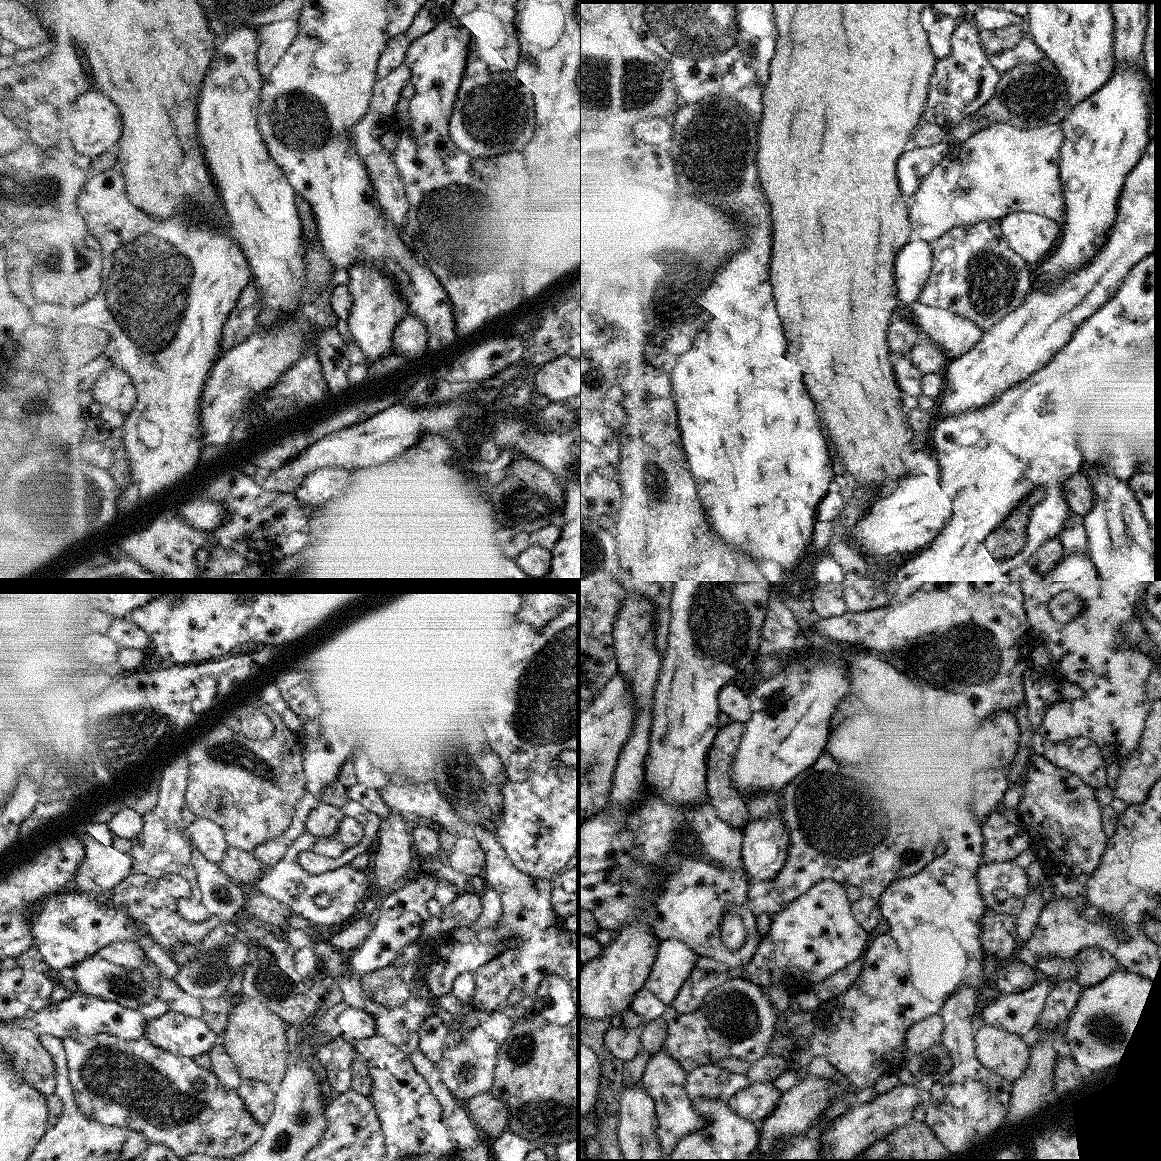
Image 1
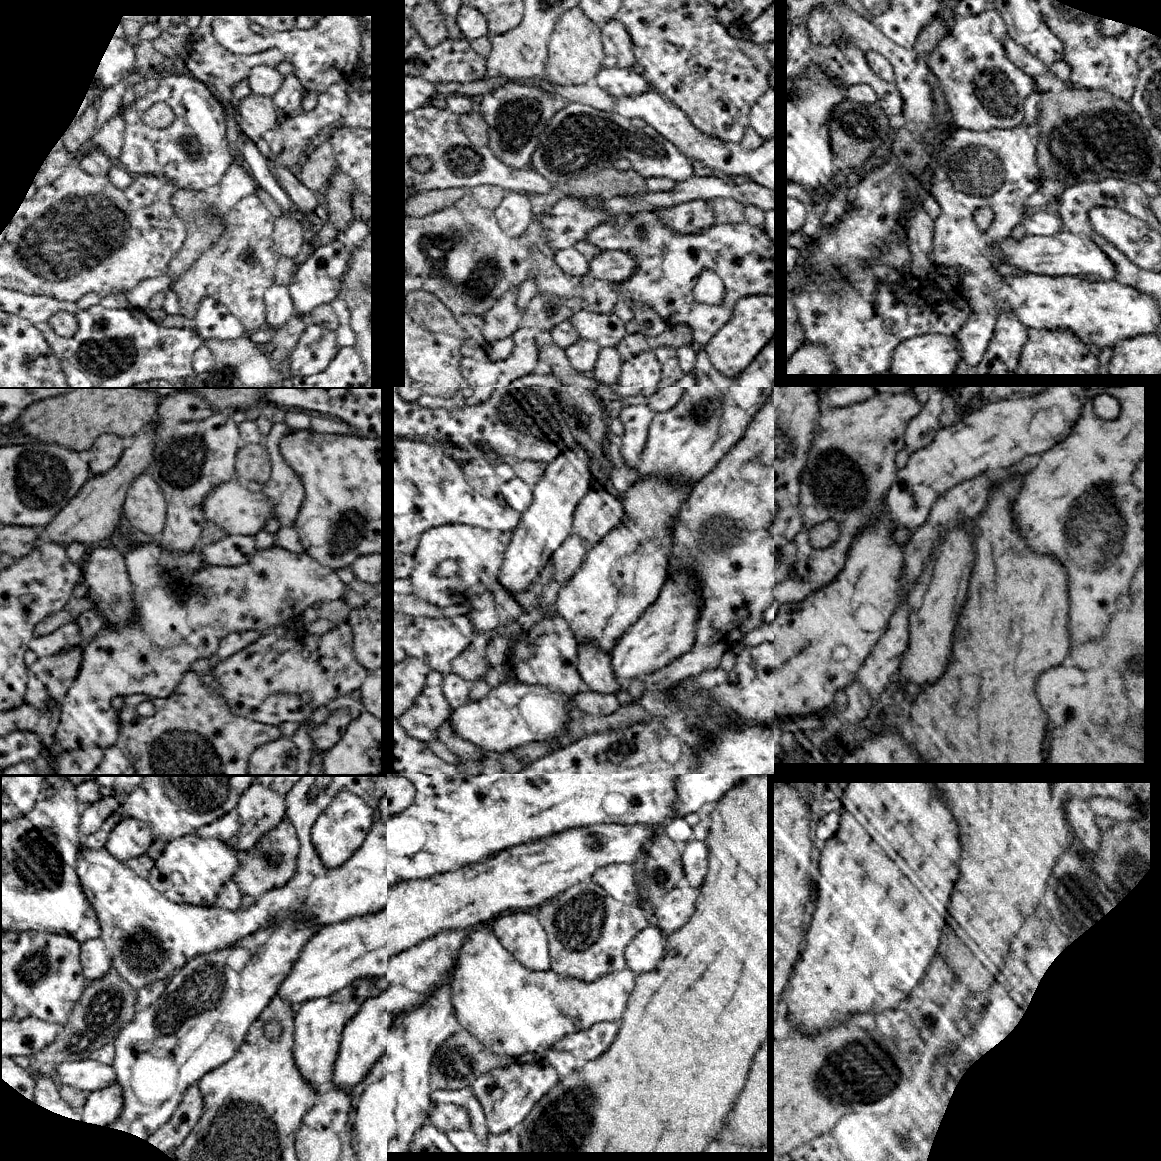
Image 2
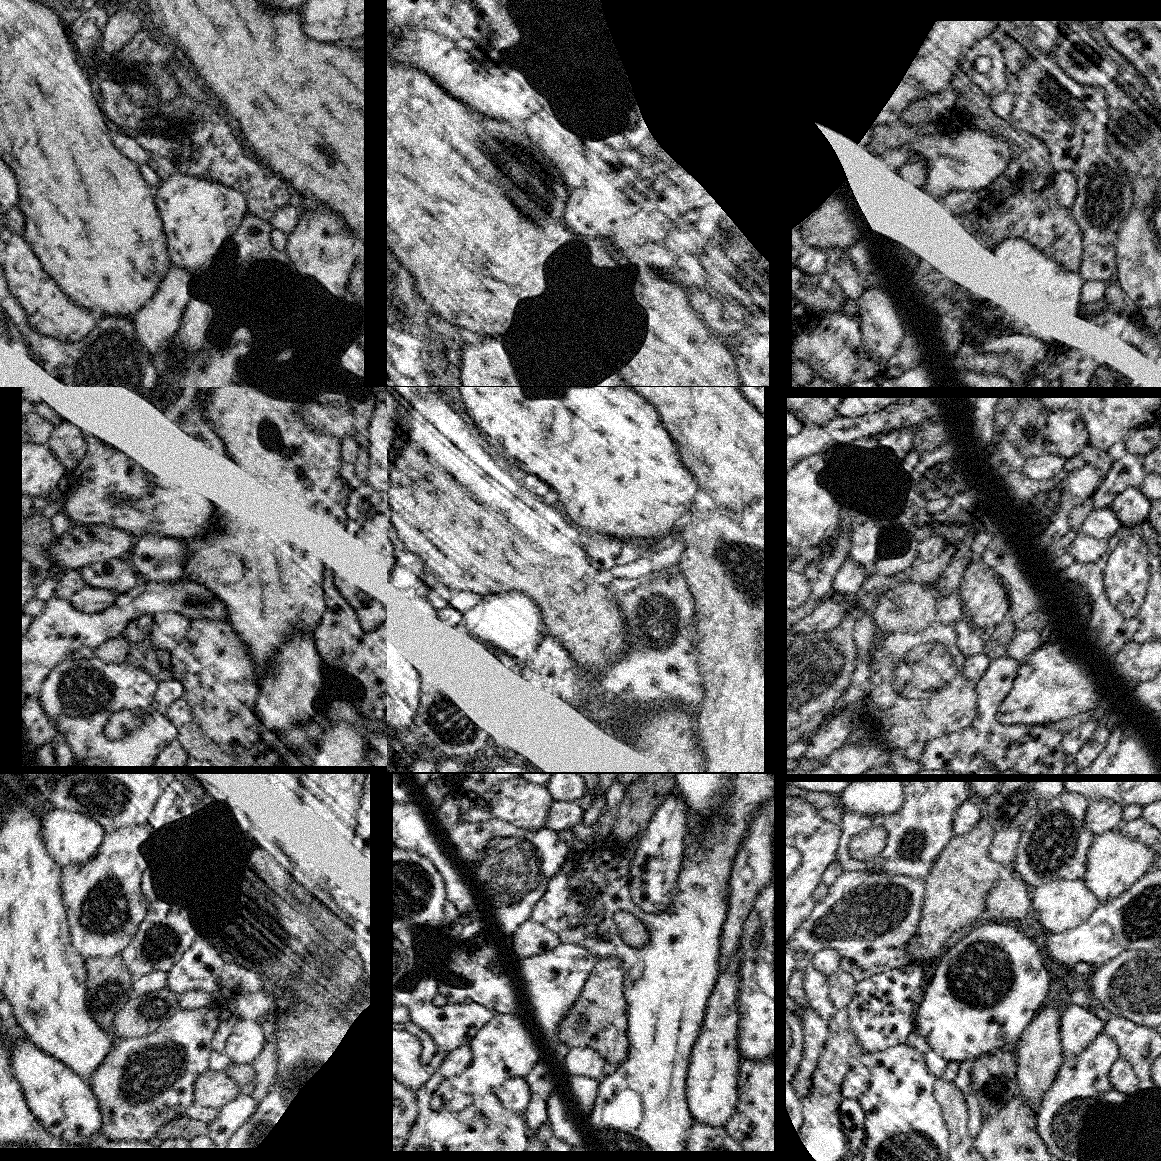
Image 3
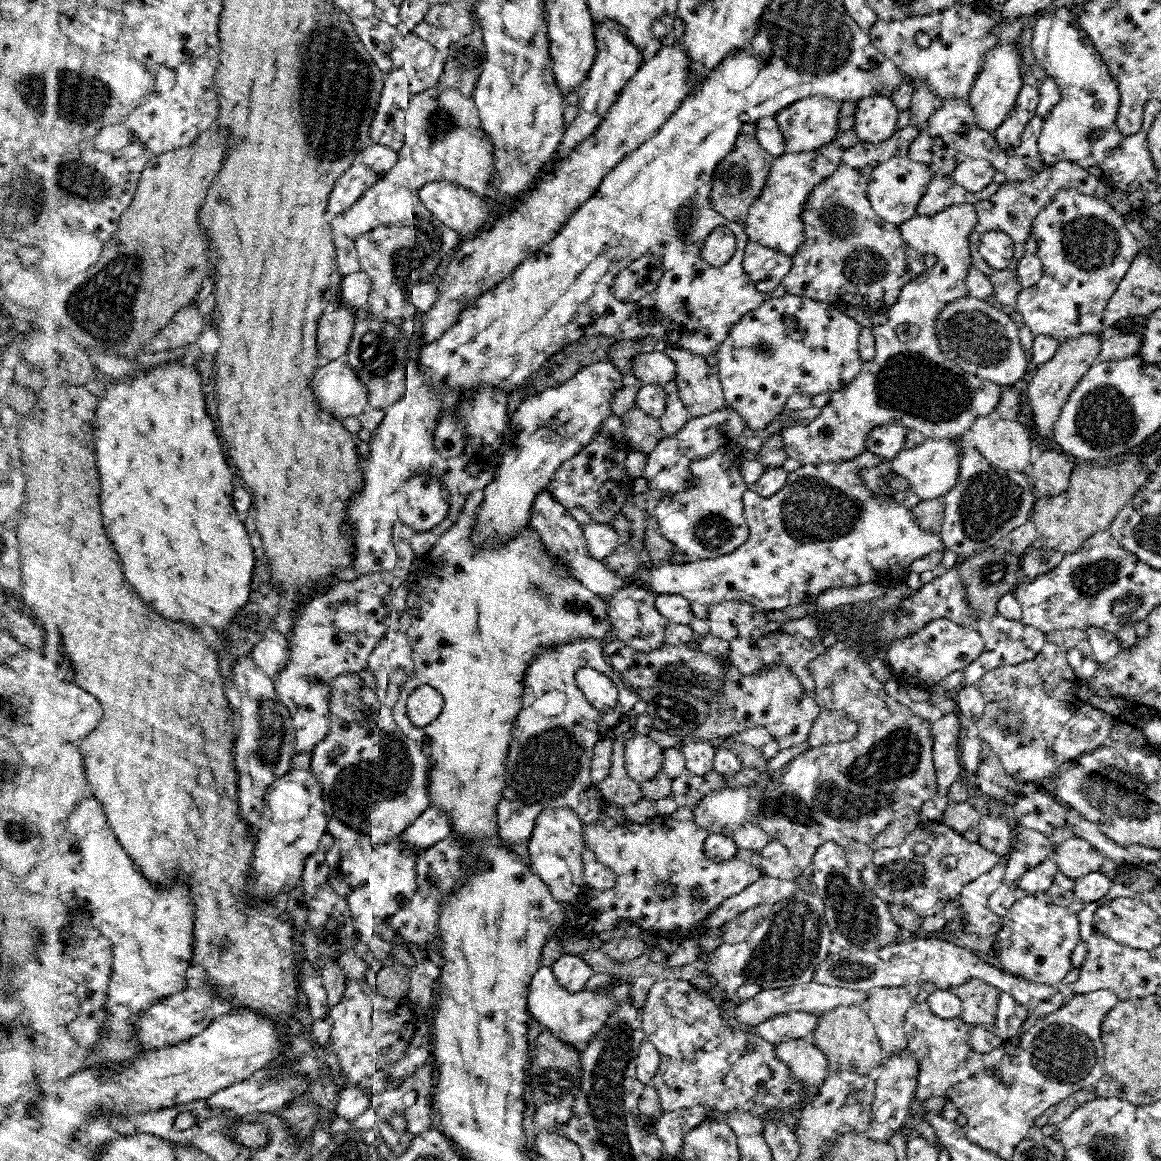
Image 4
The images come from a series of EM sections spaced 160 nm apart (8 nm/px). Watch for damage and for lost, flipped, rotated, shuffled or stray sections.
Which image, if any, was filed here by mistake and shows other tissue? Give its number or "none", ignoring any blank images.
none

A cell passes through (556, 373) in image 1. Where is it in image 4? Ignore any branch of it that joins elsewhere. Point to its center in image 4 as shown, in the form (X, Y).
(574, 973)

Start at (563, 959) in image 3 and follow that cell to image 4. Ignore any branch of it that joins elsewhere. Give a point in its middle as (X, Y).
(775, 220)

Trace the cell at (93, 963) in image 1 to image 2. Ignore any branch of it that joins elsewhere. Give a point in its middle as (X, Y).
(579, 139)

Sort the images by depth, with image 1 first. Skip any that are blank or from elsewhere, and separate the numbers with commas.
1, 2, 4, 3

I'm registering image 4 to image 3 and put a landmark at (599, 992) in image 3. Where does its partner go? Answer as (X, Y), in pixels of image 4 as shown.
(737, 196)

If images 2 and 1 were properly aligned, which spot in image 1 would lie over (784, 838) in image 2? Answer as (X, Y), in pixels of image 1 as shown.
(864, 473)

